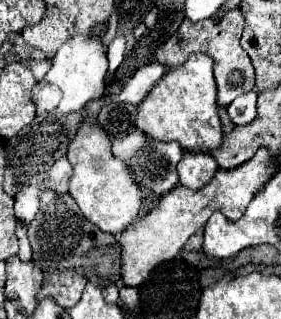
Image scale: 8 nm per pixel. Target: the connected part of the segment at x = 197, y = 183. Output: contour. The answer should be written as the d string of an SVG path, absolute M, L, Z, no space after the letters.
M185 152L177 166L179 182L191 190L199 190L209 184L217 170L217 160L213 160L209 152Z

